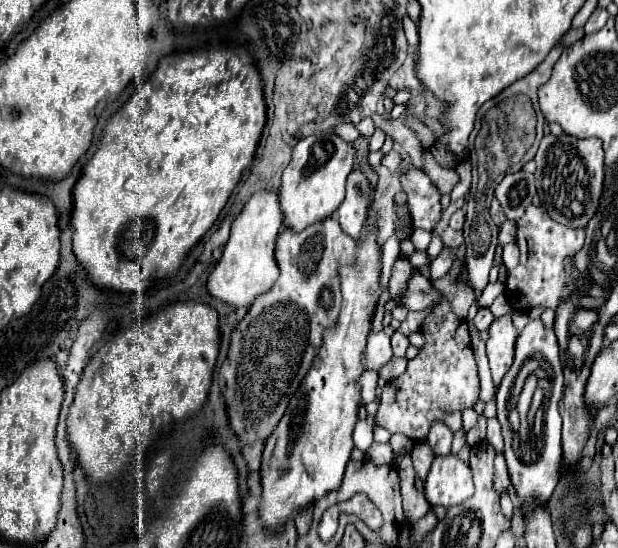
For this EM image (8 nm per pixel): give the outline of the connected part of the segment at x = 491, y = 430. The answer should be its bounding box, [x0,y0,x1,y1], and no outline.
[486,417,504,454]

